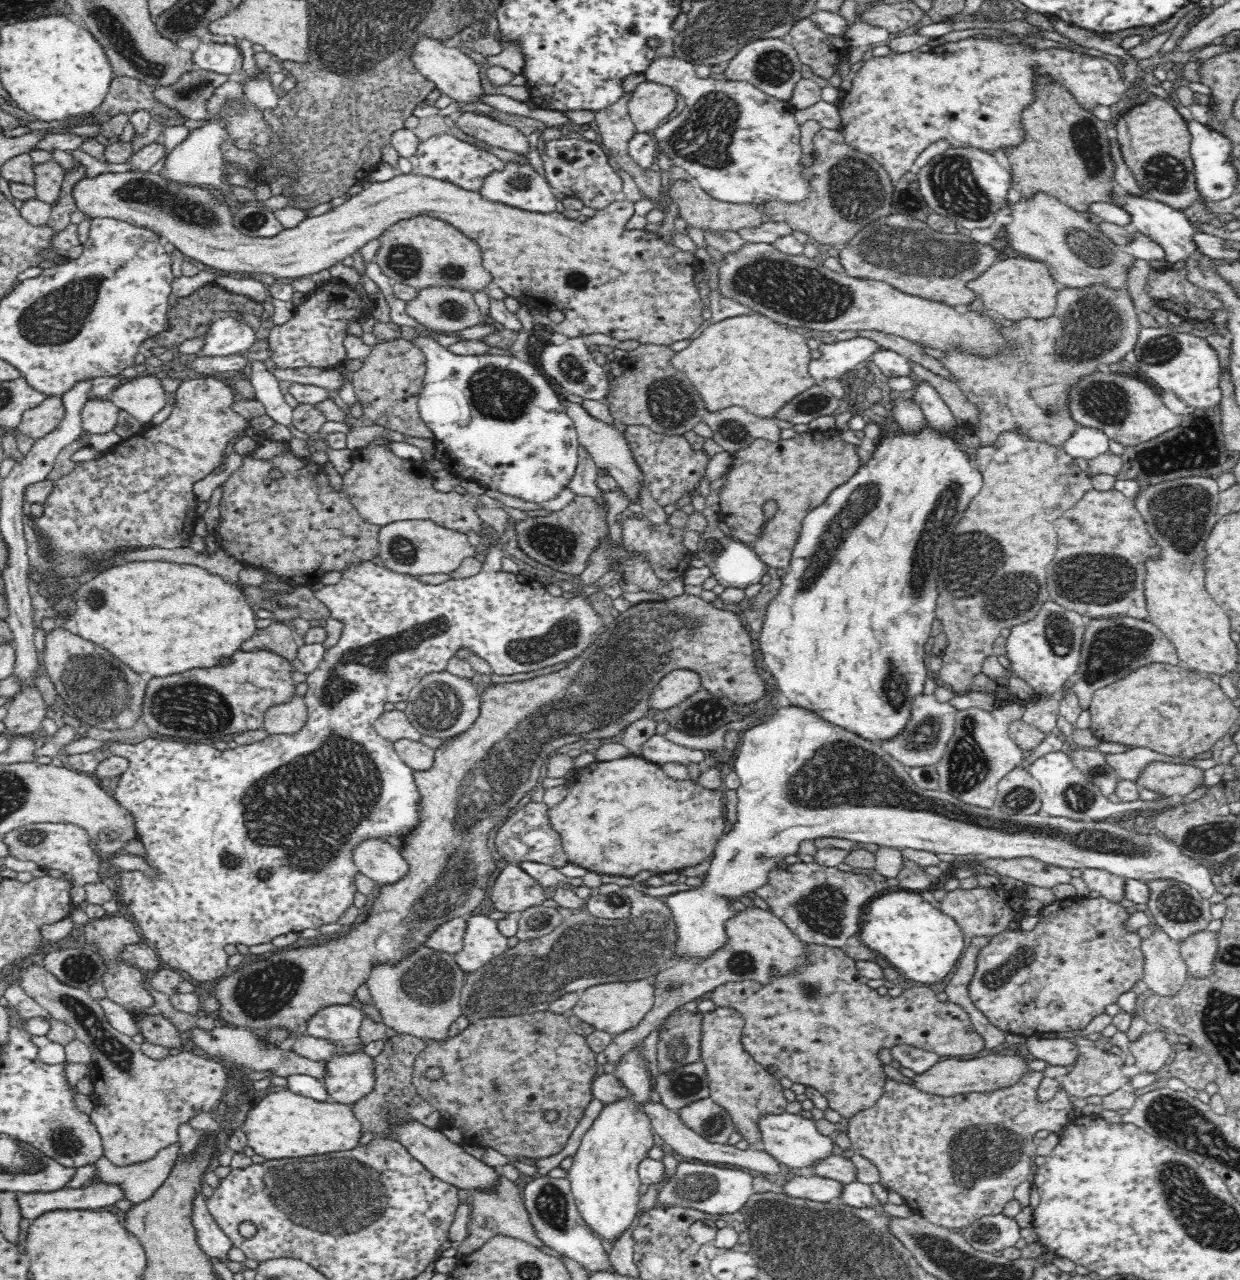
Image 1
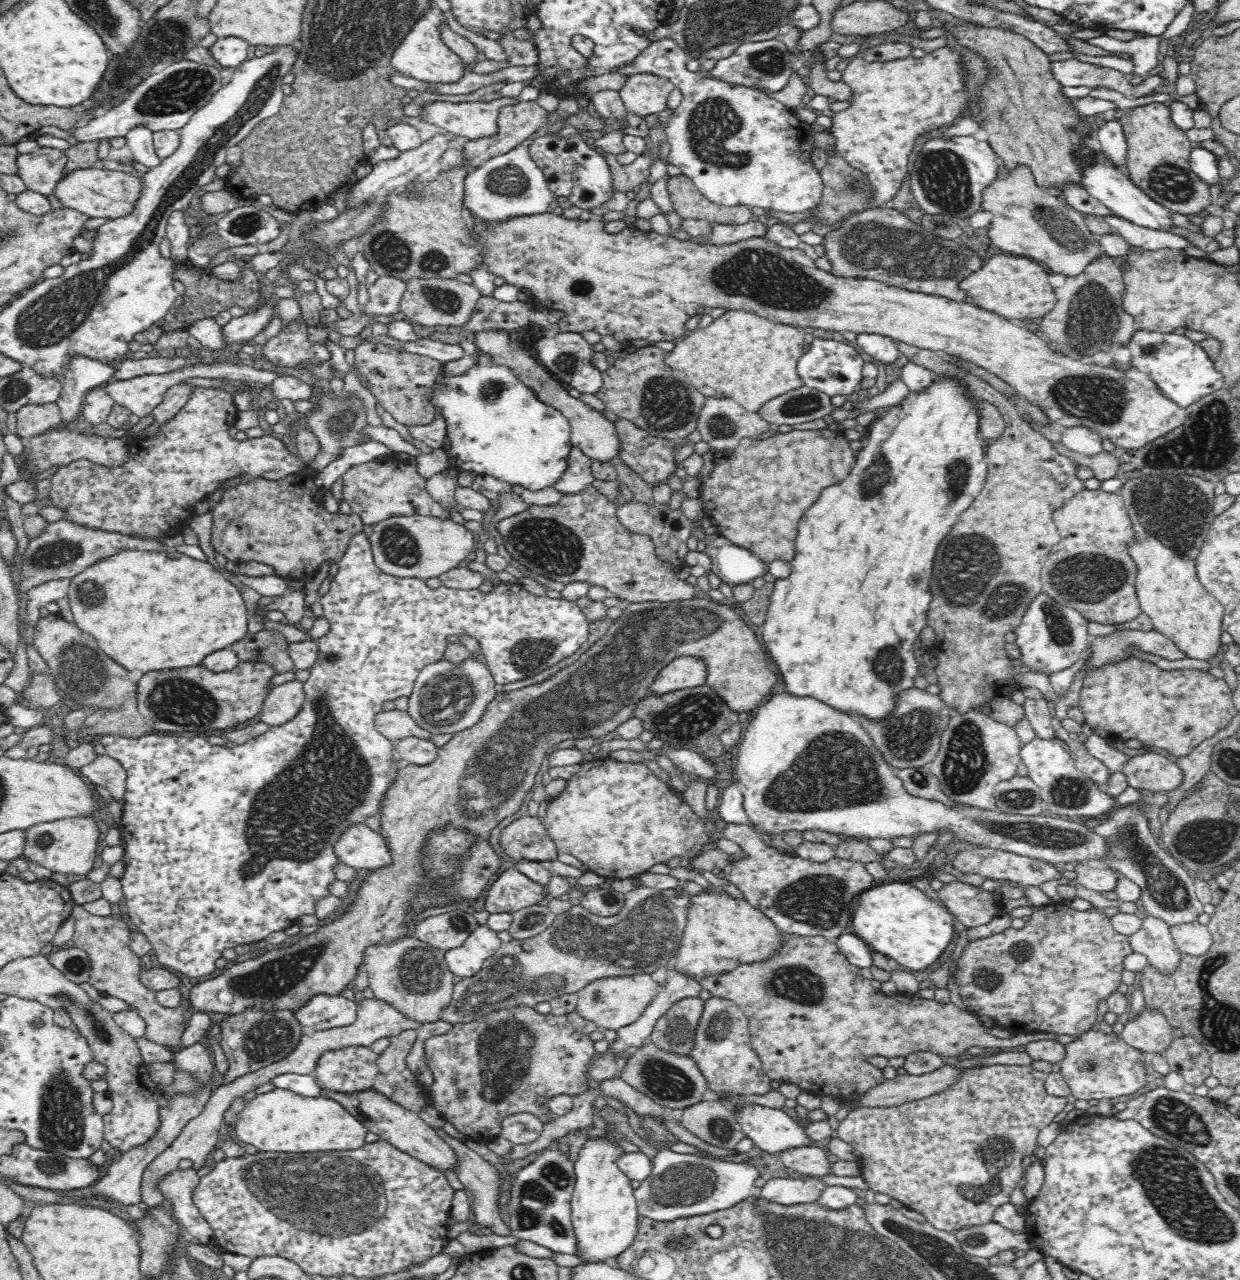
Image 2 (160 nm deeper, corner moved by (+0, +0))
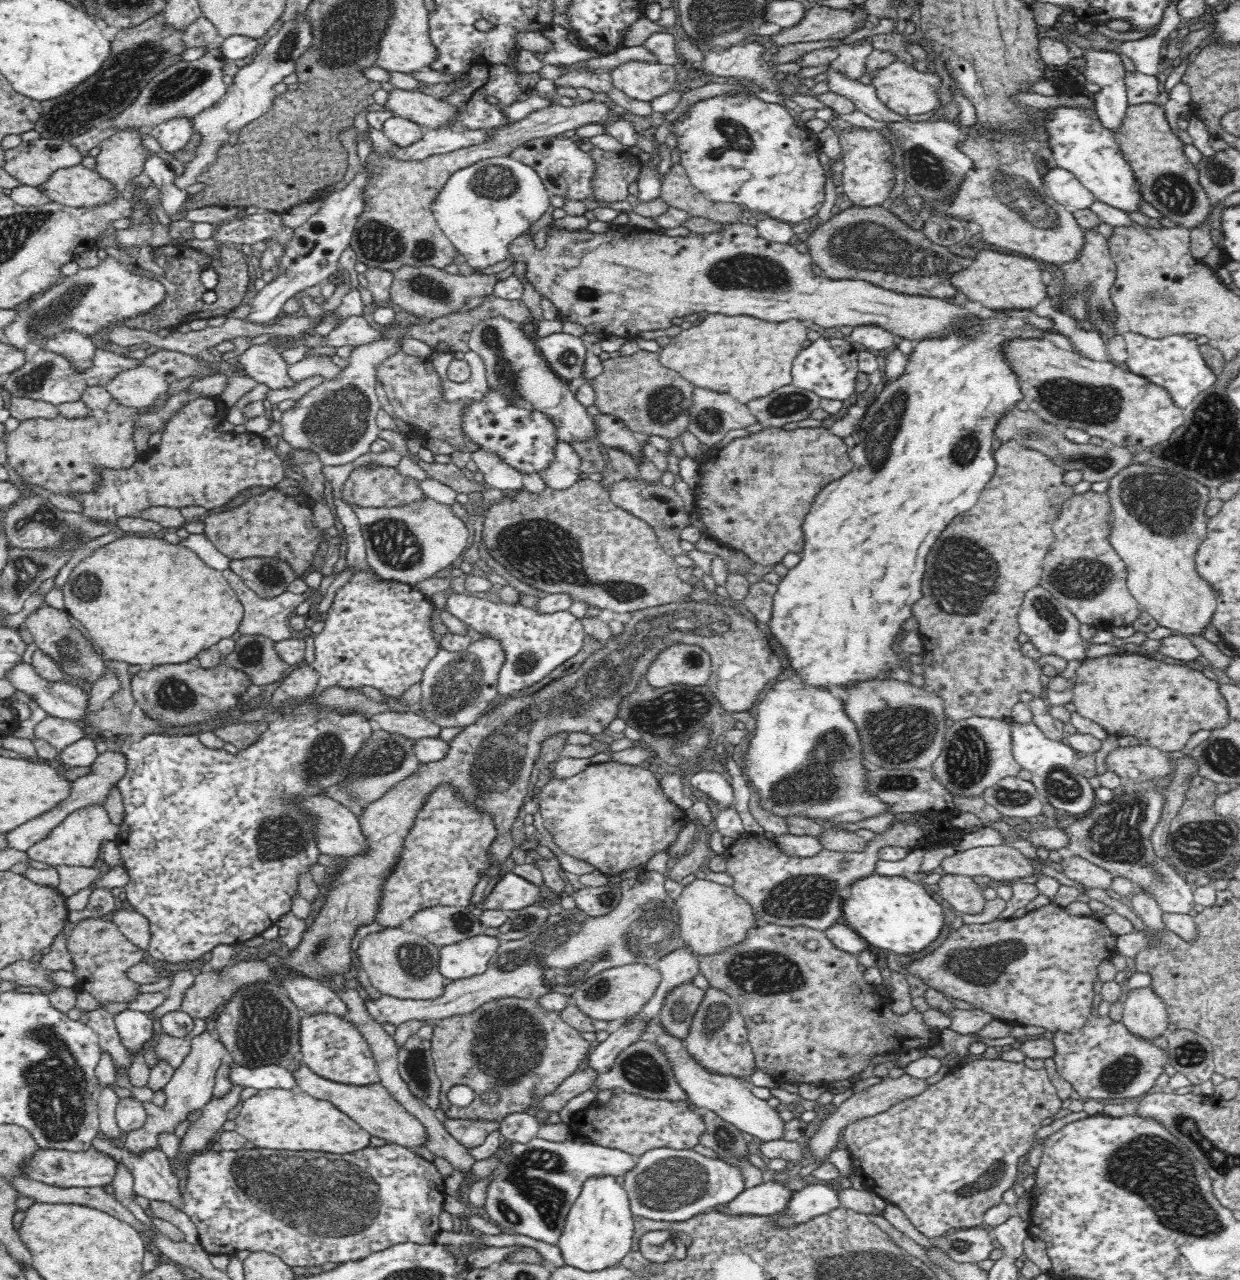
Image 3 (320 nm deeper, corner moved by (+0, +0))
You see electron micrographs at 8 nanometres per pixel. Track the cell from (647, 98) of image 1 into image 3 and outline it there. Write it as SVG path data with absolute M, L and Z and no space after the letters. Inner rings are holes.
M628 60L612 70L611 79L613 86L620 88L630 98L651 102L670 90L670 86L676 82L676 70L671 64Z

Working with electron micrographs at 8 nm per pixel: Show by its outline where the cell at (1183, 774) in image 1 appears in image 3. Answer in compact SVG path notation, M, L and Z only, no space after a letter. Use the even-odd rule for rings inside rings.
M1138 744L1128 747L1116 747L1106 754L1105 763L1107 770L1115 772L1120 778L1130 778L1132 782L1139 784L1146 781L1153 781L1154 778L1162 778L1170 774L1170 764L1167 753L1149 745Z

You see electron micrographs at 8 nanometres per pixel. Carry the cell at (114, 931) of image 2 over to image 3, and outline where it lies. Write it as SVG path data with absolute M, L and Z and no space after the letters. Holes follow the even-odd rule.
M92 918L78 921L68 936L67 949L70 951L71 972L76 977L74 988L77 991L88 992L101 1005L126 1003L138 996L138 983L132 982L124 970L142 962L144 950L130 942L112 921Z

